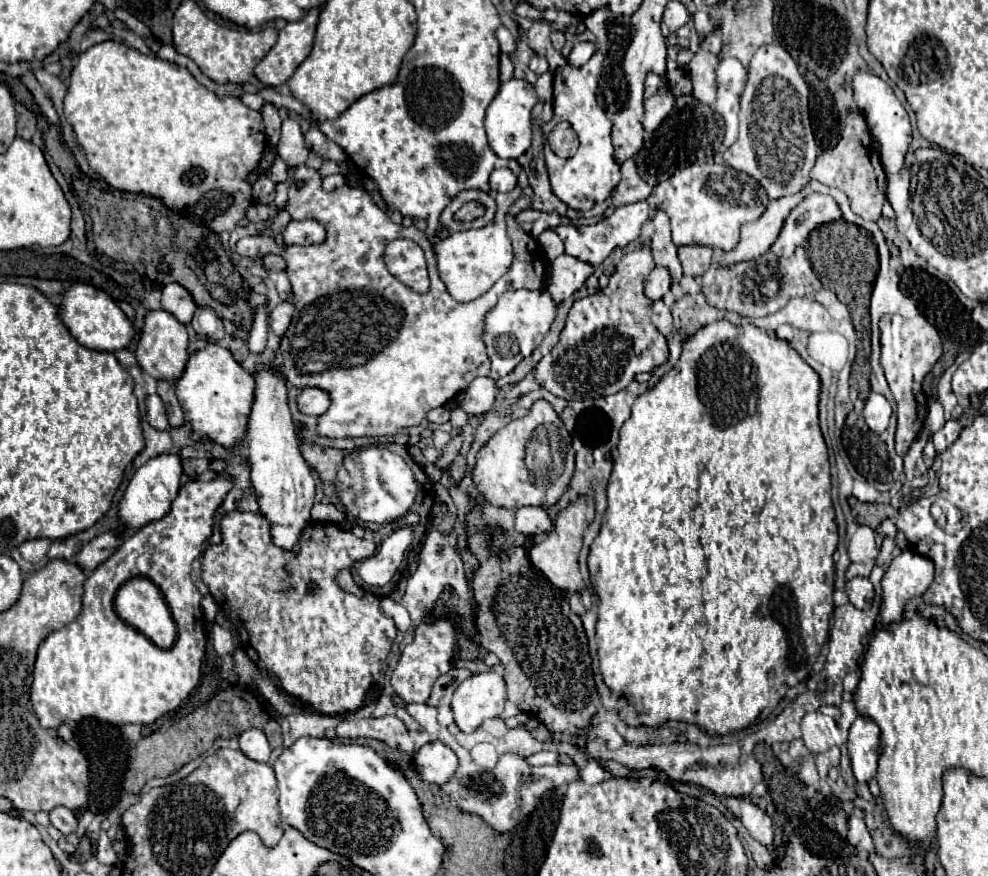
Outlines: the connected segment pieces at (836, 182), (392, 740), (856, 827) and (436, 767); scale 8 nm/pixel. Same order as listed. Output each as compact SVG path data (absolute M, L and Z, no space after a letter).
M857 110L847 114L845 120L845 128L843 128L843 136L837 142L835 148L825 150L823 154L817 156L817 162L811 170L811 178L827 184L827 186L835 186L841 188L849 198L851 198L851 206L853 212L859 214L865 220L879 220L881 216L881 206L885 202L885 176L881 174L879 166L873 166L873 160L869 158L869 150L871 148L871 136L869 136L869 128L865 124L865 120L861 118L861 114Z
M397 716L383 718L361 718L361 720L343 720L337 726L339 738L375 738L385 742L391 748L399 748L407 754L415 752L413 740L405 724Z
M849 816L847 818L847 826L849 826L849 832L847 832L847 840L849 844L853 844L857 850L865 850L865 852L873 852L873 840L867 832L867 826L863 822L863 818L857 818L857 816Z
M429 742L417 750L413 764L423 780L441 786L455 774L457 756L443 742Z

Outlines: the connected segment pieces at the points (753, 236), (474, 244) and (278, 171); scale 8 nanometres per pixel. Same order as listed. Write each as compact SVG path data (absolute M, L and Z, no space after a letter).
M807 188L799 190L793 196L771 200L765 214L755 224L745 224L741 232L741 242L731 252L723 254L723 264L733 264L739 260L753 260L767 252L777 240L785 218L789 212L805 198Z
M499 158L499 166L511 168L517 176L517 186L511 192L495 194L495 198L499 202L499 224L485 226L479 230L467 230L467 232L451 234L449 236L449 248L451 248L449 254L443 254L443 256L437 254L439 276L445 282L449 294L457 302L471 302L471 300L479 298L481 294L485 294L511 268L511 262L513 262L513 248L511 248L511 240L507 236L505 216L507 216L509 206L519 198L521 190L527 186L527 172L517 160L501 160Z
M275 158L273 166L271 166L271 174L269 174L269 178L271 178L275 184L279 184L279 182L285 182L285 180L287 180L287 166L283 164L283 160Z

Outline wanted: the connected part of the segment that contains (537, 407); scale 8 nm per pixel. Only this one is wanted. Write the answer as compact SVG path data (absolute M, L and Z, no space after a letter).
M537 400L529 414L525 418L517 418L511 420L505 428L497 430L487 444L477 452L477 462L473 466L473 484L475 488L485 496L485 500L493 506L505 506L509 510L517 510L523 506L541 506L541 508L549 508L551 504L555 504L561 494L565 492L565 488L571 482L571 474L573 472L563 472L551 486L537 486L531 482L529 478L529 470L525 466L525 444L531 438L533 430L543 424L543 420L559 420L557 412L551 408L551 404L547 400Z

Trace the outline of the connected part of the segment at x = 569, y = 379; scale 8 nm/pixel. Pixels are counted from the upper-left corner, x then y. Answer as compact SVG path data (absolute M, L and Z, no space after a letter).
M647 248L633 250L625 254L615 272L609 278L609 286L597 290L591 296L577 300L569 312L567 324L561 332L559 344L551 350L549 358L543 358L535 368L535 380L547 388L551 394L563 400L589 400L615 394L629 386L629 382L639 372L653 372L659 364L667 360L667 340L665 336L651 324L651 300L643 294L645 276L651 272L651 252Z

